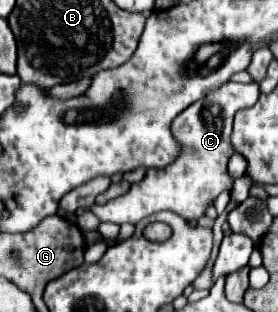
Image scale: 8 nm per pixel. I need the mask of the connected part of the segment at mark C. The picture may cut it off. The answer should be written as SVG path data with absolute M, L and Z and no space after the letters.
M225 83L221 89L215 89L207 97L195 101L185 111L181 111L171 125L171 133L181 145L179 157L163 169L149 169L143 181L133 183L125 195L111 199L104 205L94 203L90 210L101 221L111 221L117 225L123 223L137 225L141 219L159 211L179 213L179 217L183 217L185 221L201 219L207 207L217 199L221 191L233 189L233 177L227 169L227 161L233 155L231 145L233 117L237 111L255 105L257 99L259 99L257 83L249 85Z

